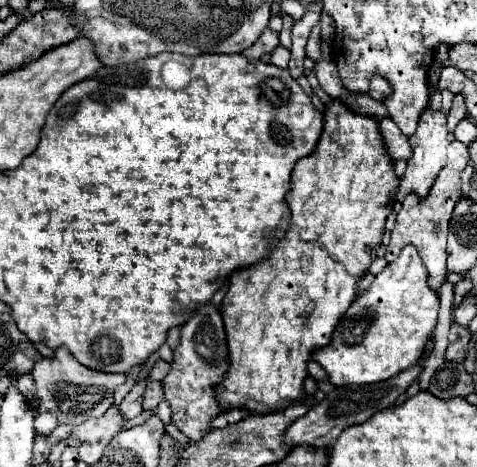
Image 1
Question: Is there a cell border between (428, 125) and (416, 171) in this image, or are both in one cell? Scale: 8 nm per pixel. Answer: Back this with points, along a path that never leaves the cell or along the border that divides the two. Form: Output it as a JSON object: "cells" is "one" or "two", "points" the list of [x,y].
{"cells":"one","points":[[424,171]]}

